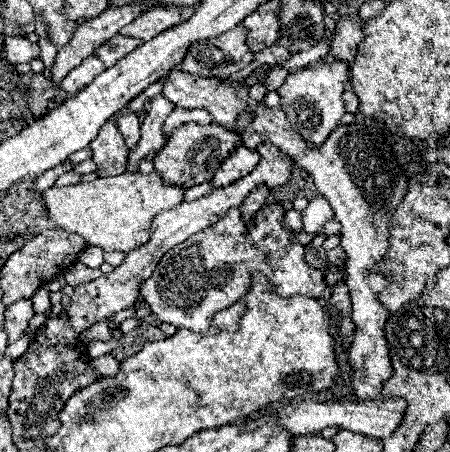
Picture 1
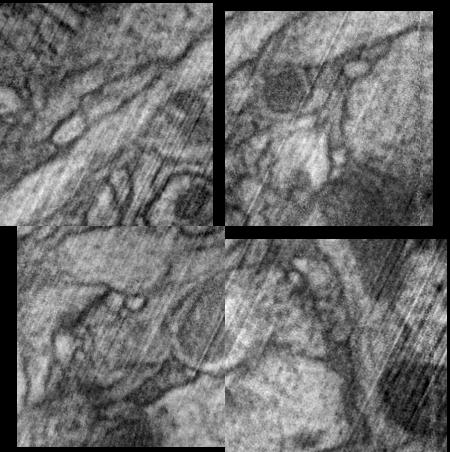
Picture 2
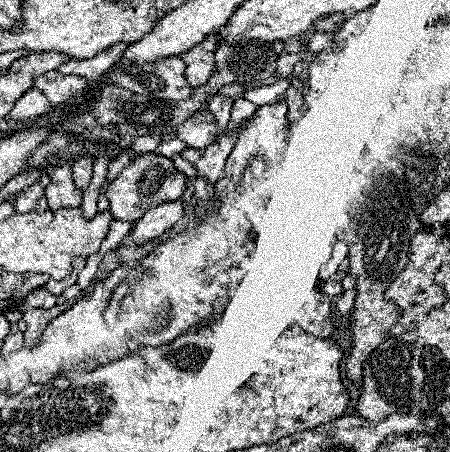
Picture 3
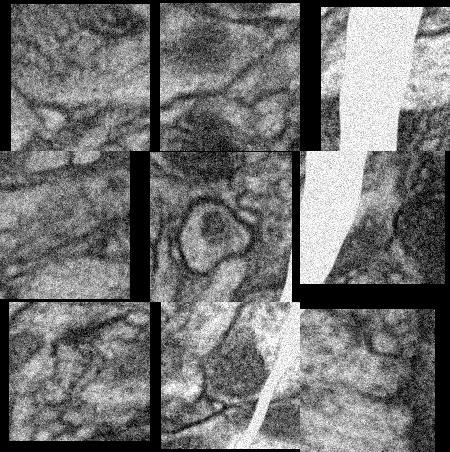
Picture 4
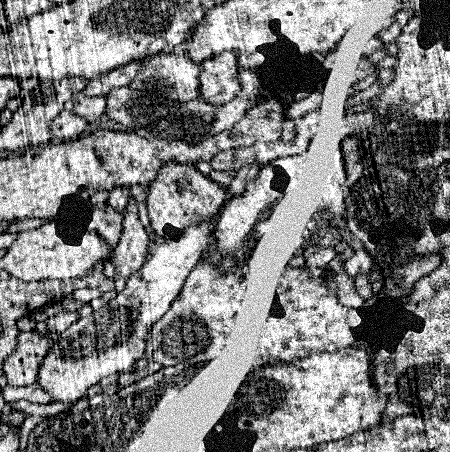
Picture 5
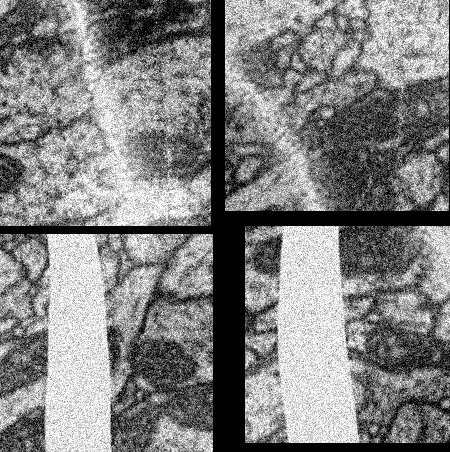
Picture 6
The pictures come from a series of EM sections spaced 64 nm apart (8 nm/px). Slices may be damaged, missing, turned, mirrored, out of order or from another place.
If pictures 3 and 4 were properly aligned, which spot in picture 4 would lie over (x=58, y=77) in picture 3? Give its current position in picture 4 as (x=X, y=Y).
(x=139, y=127)

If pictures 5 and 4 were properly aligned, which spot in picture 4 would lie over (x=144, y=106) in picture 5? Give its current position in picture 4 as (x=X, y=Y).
(x=187, y=144)

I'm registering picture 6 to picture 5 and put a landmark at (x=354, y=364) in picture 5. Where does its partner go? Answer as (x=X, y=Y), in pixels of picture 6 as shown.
(x=87, y=141)

